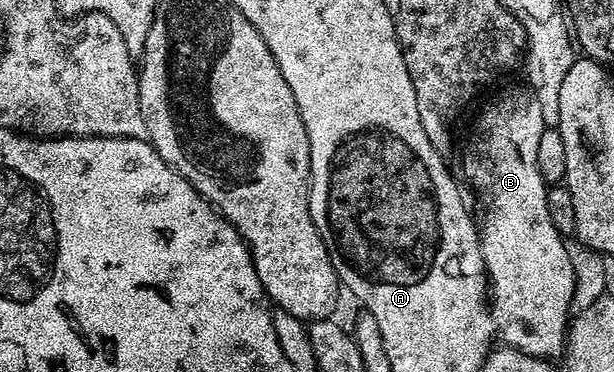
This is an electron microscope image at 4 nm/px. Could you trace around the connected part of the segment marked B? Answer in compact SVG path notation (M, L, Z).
M528 89L508 91L500 95L476 119L476 132L464 151L464 175L484 198L484 220L479 220L480 252L490 284L490 310L495 334L501 344L517 347L531 355L536 343L566 343L566 328L570 323L570 308L575 299L574 265L570 249L550 221L547 209L549 188L542 173L538 173L538 137L546 130L543 105Z

